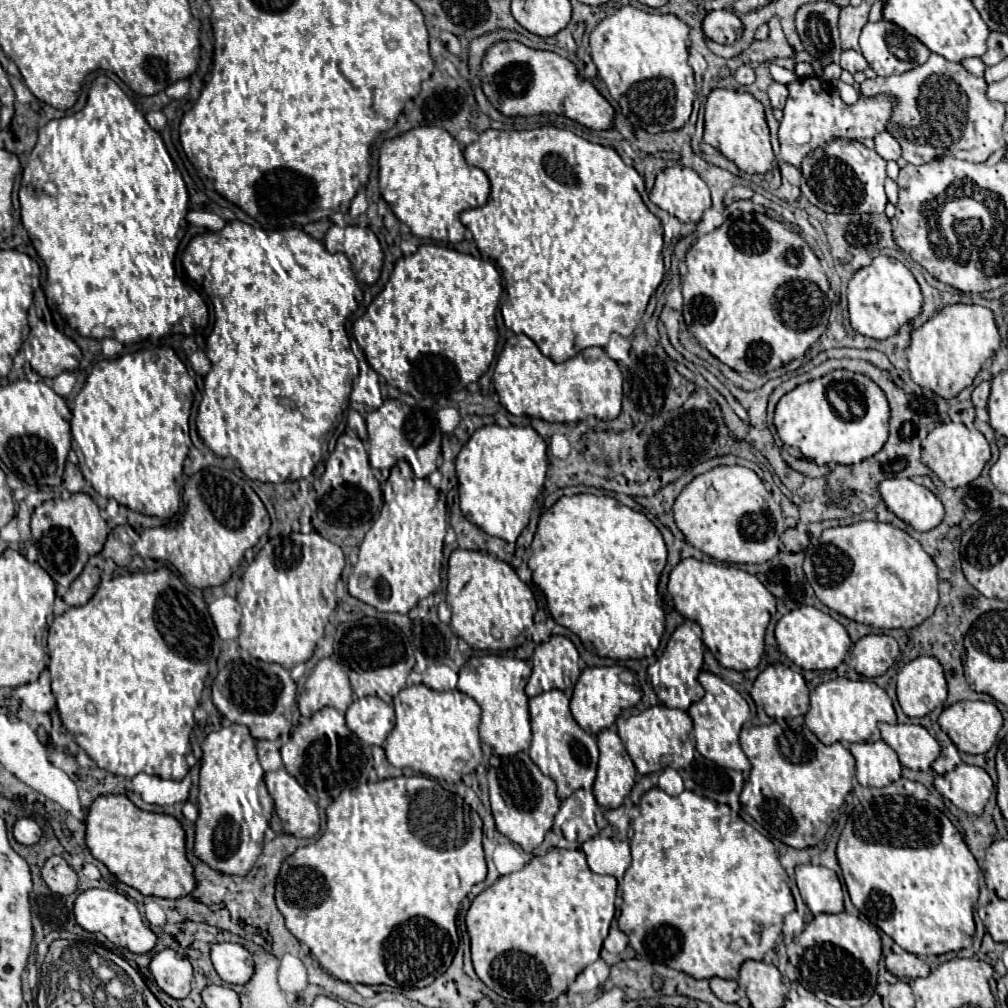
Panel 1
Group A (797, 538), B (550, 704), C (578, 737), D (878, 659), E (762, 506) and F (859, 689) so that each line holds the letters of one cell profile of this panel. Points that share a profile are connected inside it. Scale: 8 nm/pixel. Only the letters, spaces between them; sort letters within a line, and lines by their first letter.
A
B C
D
E
F

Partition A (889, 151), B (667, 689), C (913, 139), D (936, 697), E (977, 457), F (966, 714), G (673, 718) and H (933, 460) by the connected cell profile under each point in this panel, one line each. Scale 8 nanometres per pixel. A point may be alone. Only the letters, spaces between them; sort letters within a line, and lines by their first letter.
A
B
C
D
E H
F
G

